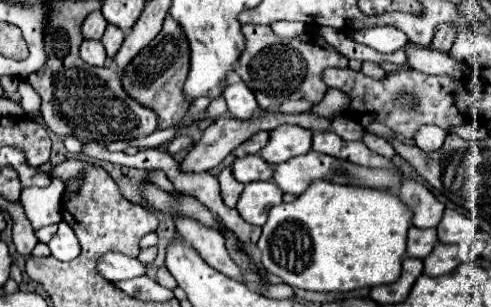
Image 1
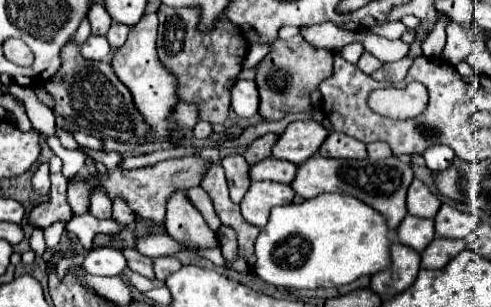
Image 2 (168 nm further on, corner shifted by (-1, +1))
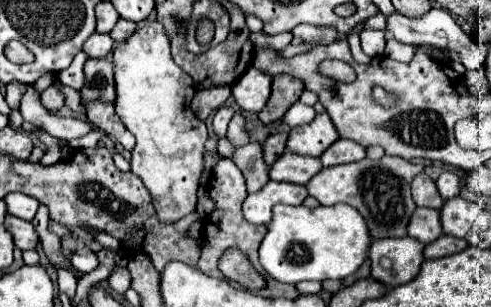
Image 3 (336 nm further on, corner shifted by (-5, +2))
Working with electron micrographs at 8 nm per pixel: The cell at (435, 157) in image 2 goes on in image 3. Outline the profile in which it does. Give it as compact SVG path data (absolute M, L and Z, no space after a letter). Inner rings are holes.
M441 173L441 177L437 179L437 189L439 189L443 201L447 201L461 193L461 181L455 173Z

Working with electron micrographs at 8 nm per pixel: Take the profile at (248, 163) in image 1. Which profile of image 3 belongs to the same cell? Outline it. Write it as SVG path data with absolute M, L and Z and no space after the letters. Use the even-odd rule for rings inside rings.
M285 153L281 155L279 161L273 163L269 177L273 181L287 181L287 183L299 183L299 185L307 185L309 179L313 179L317 175L317 171L321 171L321 161L315 157L303 157L303 155L293 155L293 153Z

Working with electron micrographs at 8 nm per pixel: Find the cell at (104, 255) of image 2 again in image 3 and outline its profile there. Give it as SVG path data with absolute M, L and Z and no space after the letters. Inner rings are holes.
M77 249L77 251L73 251L71 257L69 257L69 261L71 261L71 265L73 265L79 273L89 273L89 271L93 271L93 269L99 265L97 255L91 253L89 249Z

